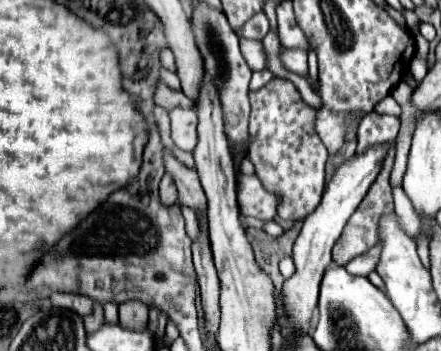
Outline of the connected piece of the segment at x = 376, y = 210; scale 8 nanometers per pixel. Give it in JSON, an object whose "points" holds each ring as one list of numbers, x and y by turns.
{"points":[[390,144,390,156,386,156,386,160,382,162,382,172,378,174,378,178,376,178,374,184,370,186,366,198,360,202,358,210,352,214,350,222,346,224,344,234,342,234,342,240,336,242,336,246,334,246,334,250,332,250,334,260,336,260,338,264,342,264,342,266,344,266,344,262,352,260,354,256,368,252,368,250,378,242,378,220,380,220,382,216,386,216,386,212,394,212,392,188,390,188,390,182,388,182,388,176,390,176,390,170,392,170,392,164,394,164,394,154,396,154,396,146]]}

